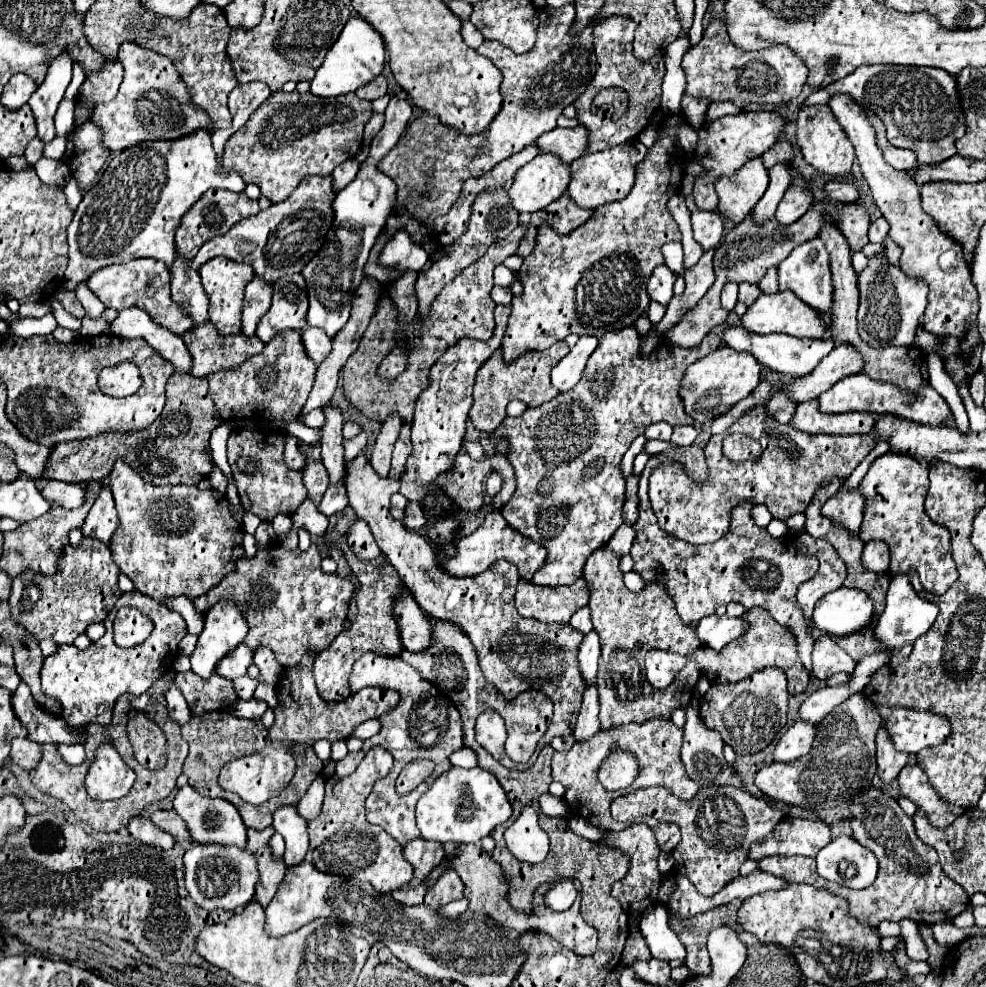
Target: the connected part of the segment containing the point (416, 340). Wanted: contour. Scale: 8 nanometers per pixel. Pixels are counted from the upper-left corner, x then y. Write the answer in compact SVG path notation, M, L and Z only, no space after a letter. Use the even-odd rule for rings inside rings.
M518 224L506 238L492 244L488 248L488 252L476 264L464 268L464 272L460 272L450 284L446 284L442 288L442 292L432 302L430 318L426 318L422 322L414 322L412 326L400 328L396 324L398 312L396 312L394 302L390 298L382 298L378 302L378 308L370 320L370 326L366 328L366 332L360 340L358 350L348 358L346 366L342 368L342 378L344 378L342 390L344 390L344 396L352 402L352 406L356 406L364 416L368 416L370 420L376 420L376 422L384 422L392 410L398 410L402 420L406 420L406 422L412 420L414 402L428 384L428 370L442 356L442 352L450 344L454 344L456 340L460 340L464 336L476 338L476 340L488 340L492 336L492 332L494 332L494 316L492 314L494 314L494 306L496 306L490 298L490 290L494 286L492 270L518 250L518 244L524 238L526 230L528 230L528 224ZM396 342L406 342L406 346L412 350L412 354L408 360L408 368L392 384L388 384L378 378L376 368Z

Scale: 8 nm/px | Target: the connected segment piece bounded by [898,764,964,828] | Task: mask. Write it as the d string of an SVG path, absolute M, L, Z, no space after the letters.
M908 764L904 772L898 774L898 784L900 794L912 800L936 828L948 828L948 824L952 824L958 816L964 814L962 806L954 806L940 798L940 794L932 788L928 776L918 764Z

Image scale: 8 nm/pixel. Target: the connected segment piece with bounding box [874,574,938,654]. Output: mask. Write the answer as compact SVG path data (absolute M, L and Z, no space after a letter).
M894 576L888 588L888 596L886 596L886 608L878 618L878 624L874 628L874 640L878 642L878 652L898 652L908 644L914 644L924 632L930 630L930 626L934 624L938 616L938 608L928 602L922 600L916 590L912 588L908 576Z

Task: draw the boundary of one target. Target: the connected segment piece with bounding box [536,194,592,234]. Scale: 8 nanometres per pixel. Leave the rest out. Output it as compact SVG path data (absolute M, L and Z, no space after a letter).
M562 194L558 200L554 200L550 206L540 210L536 216L540 216L546 224L550 224L556 232L568 234L574 228L588 222L592 216L592 210L584 210L576 206L568 194Z

